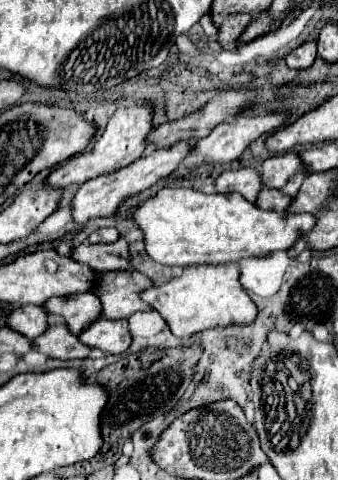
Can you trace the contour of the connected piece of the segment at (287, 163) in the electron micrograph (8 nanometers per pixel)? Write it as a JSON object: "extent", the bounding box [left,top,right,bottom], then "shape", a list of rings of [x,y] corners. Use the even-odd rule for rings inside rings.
{"extent":[261,151,307,189],"shape":[[[293,151],[277,155],[277,157],[273,155],[261,167],[261,175],[263,175],[265,187],[275,187],[275,189],[285,187],[291,177],[305,175],[305,173],[307,173],[307,165]]]}

